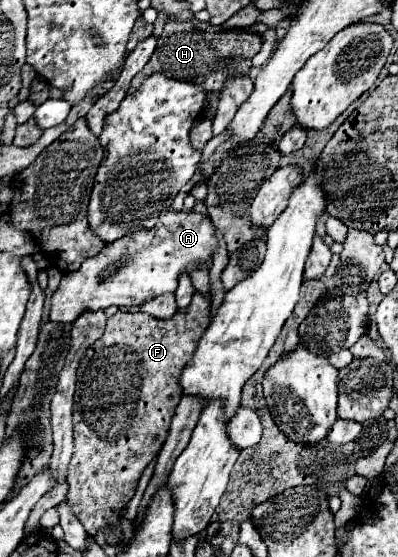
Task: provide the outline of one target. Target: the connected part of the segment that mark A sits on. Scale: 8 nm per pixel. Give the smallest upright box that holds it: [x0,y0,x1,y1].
[49,211,217,323]

